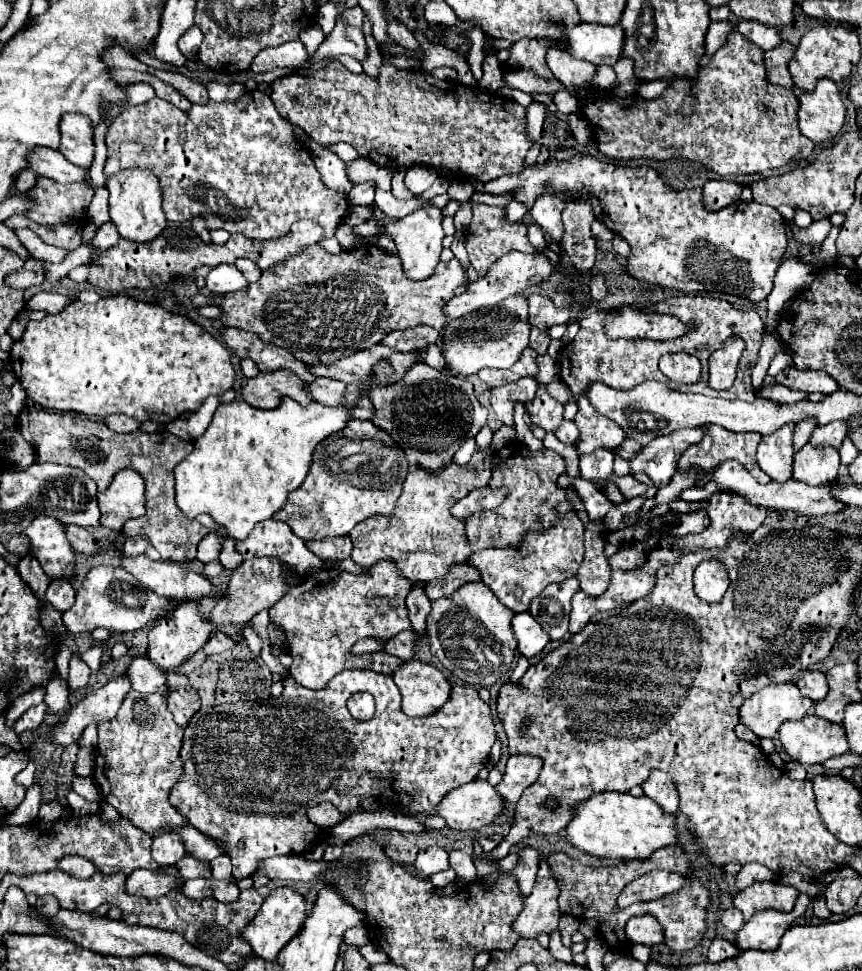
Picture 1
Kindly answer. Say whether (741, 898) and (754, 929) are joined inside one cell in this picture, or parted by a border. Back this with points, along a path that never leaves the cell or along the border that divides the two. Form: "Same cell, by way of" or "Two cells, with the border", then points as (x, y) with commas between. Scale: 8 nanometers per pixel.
Two cells, with the border (746, 921), (749, 921), (755, 912), (761, 910), (771, 909), (791, 912), (794, 910), (800, 893)

